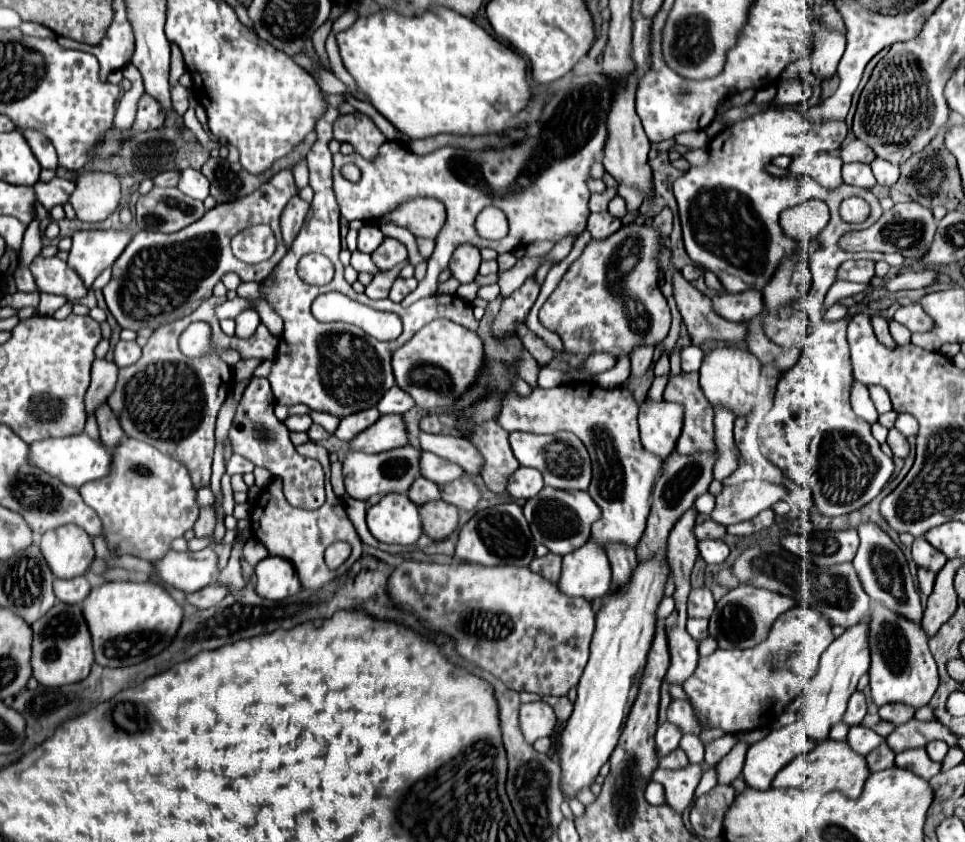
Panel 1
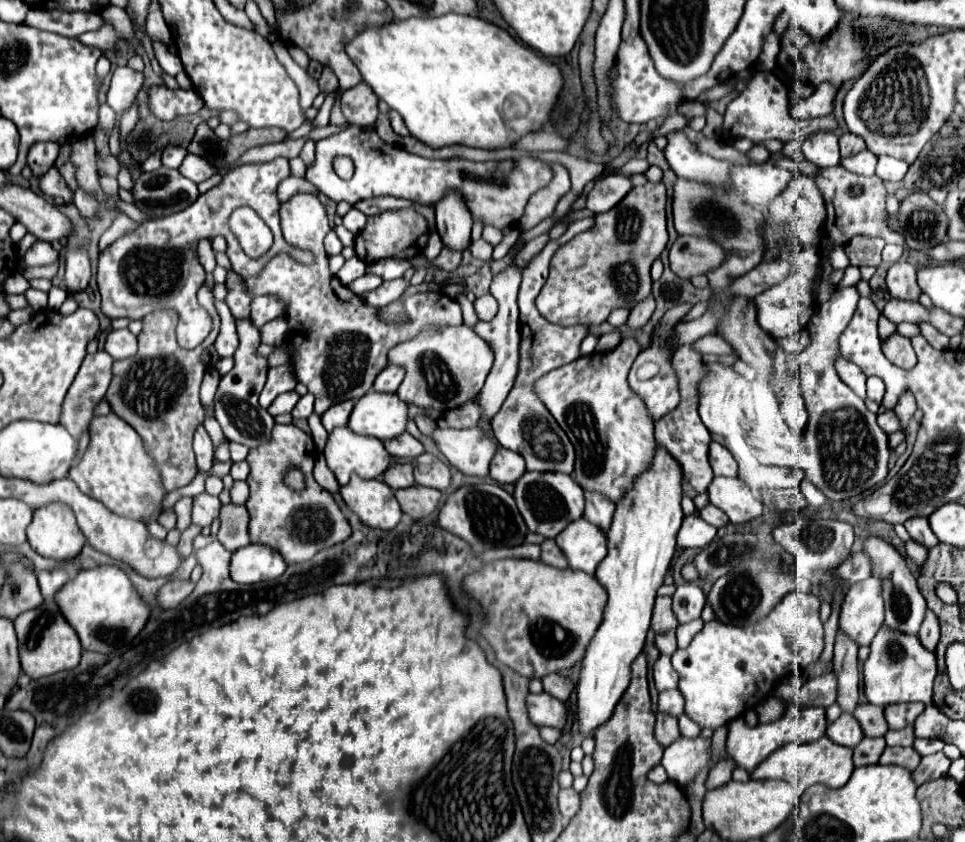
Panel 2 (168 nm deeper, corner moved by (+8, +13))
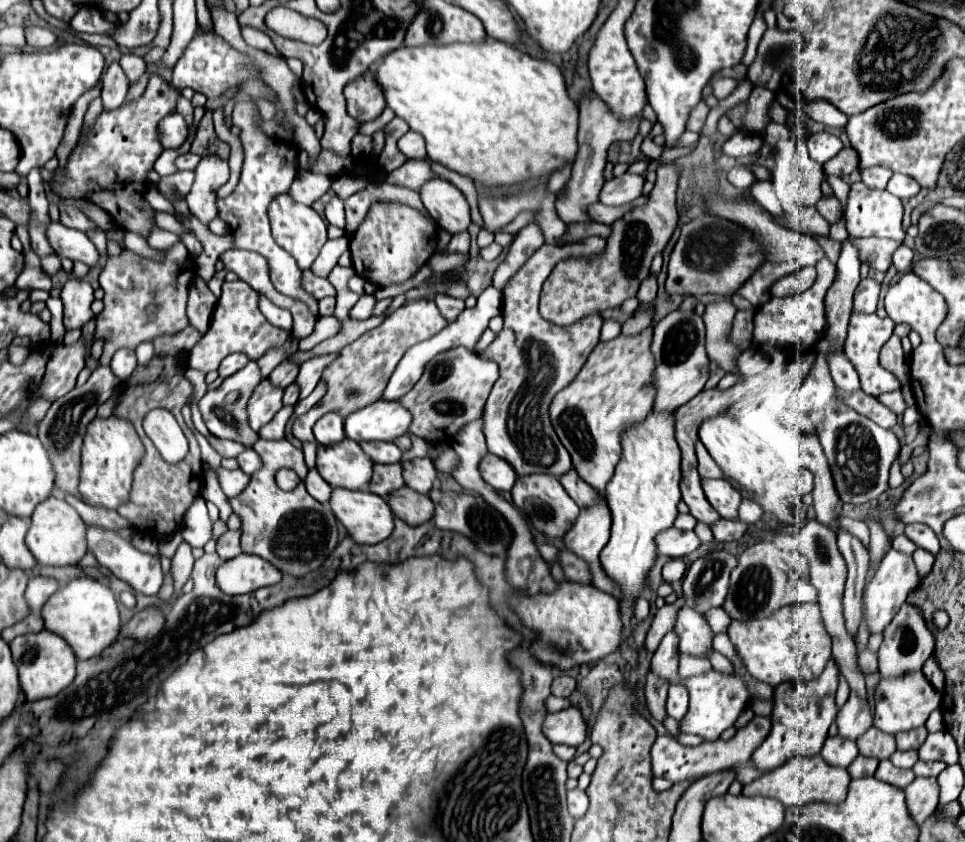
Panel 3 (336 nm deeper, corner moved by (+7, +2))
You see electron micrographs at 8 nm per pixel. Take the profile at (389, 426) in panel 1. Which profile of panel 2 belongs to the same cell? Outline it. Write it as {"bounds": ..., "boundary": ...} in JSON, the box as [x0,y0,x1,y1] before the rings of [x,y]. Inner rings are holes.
{"bounds":[349,392,407,440],"boundary":[[[369,392],[355,402],[349,428],[357,434],[375,436],[379,440],[395,438],[405,432],[407,404],[397,394]]]}

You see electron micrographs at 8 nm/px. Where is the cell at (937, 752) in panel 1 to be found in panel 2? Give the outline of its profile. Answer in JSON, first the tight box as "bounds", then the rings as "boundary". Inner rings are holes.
{"bounds":[913,740,945,756],"boundary":[[[915,740],[915,742],[913,742],[913,748],[915,748],[921,756],[929,756],[929,754],[941,752],[943,746],[945,746],[945,744],[943,744],[941,740]]]}

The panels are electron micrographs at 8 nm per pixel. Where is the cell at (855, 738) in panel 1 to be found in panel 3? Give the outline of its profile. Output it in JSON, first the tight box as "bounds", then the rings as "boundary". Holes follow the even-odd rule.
{"bounds":[820,735,858,767],"boundary":[[[840,735],[828,737],[820,755],[824,759],[828,759],[830,765],[838,765],[838,767],[848,767],[856,757],[858,757],[858,747],[854,741],[844,739]]]}

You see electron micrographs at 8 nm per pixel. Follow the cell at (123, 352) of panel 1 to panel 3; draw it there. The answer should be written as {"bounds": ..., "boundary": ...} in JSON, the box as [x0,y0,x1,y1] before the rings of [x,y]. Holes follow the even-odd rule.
{"bounds":[110,347,136,381],"boundary":[[[126,347],[118,349],[110,361],[110,367],[120,381],[128,379],[128,375],[132,375],[132,371],[136,369],[136,353]]]}

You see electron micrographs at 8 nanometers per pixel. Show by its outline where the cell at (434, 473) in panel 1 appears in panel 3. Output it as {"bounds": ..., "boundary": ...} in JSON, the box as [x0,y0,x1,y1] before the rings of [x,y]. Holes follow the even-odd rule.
{"bounds":[360,443,402,463],"boundary":[[[360,443],[362,449],[374,459],[374,463],[400,463],[402,451],[394,443]]]}

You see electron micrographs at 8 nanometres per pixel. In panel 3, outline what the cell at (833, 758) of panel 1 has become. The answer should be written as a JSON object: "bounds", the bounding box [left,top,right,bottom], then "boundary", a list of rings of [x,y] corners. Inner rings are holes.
{"bounds":[742,755,850,807],"boundary":[[[820,755],[816,757],[792,757],[784,765],[764,773],[760,779],[754,779],[752,783],[744,785],[742,795],[754,797],[754,795],[764,795],[764,797],[774,797],[780,799],[786,807],[802,807],[812,801],[824,801],[824,803],[840,803],[846,799],[846,791],[850,785],[850,775],[844,767],[834,767],[828,765]]]}

